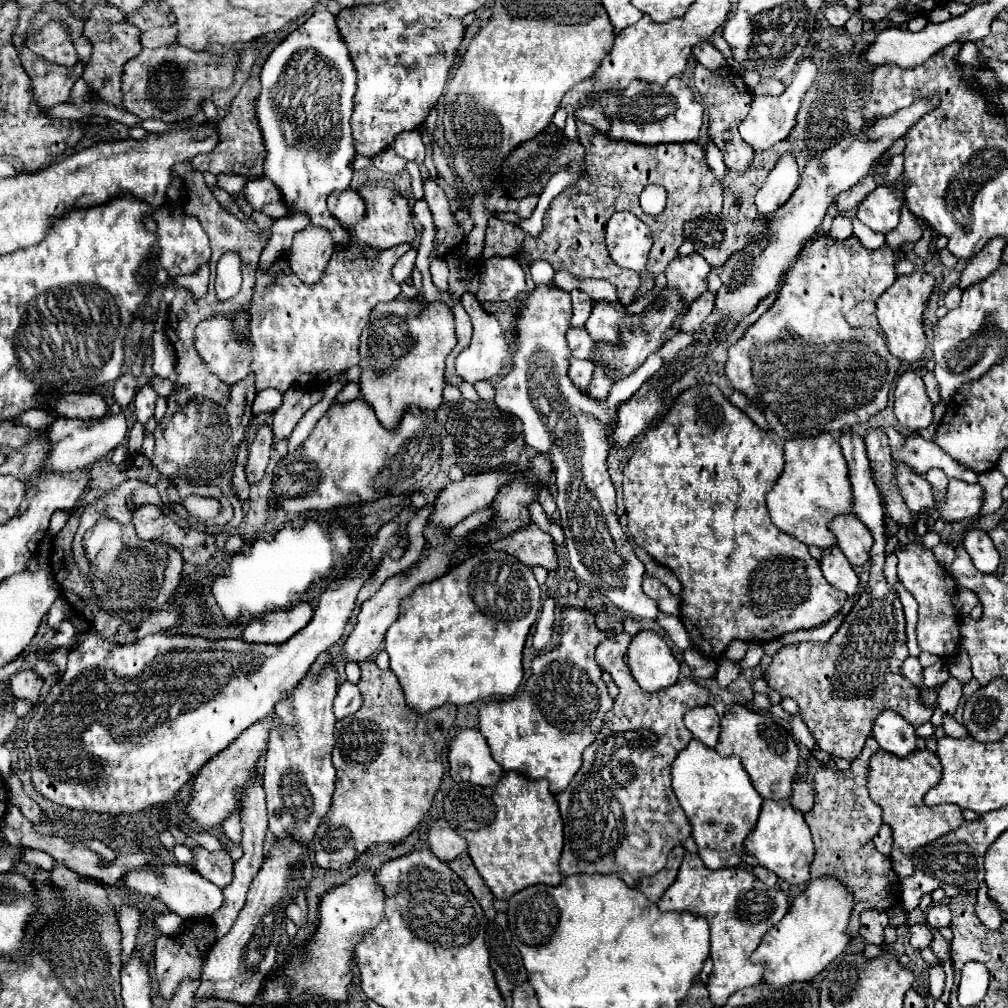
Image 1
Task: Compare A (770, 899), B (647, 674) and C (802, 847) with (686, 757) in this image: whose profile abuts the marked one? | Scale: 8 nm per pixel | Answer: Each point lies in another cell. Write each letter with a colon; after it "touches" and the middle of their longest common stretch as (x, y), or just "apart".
A: touches (713, 869)
B: apart
C: touches (754, 827)

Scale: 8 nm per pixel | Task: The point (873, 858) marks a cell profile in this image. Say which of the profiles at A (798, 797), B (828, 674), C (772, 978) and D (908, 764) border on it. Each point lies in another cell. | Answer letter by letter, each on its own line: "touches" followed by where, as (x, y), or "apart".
A: touches (813, 800)
B: touches (862, 749)
C: touches (847, 891)
D: touches (868, 791)

